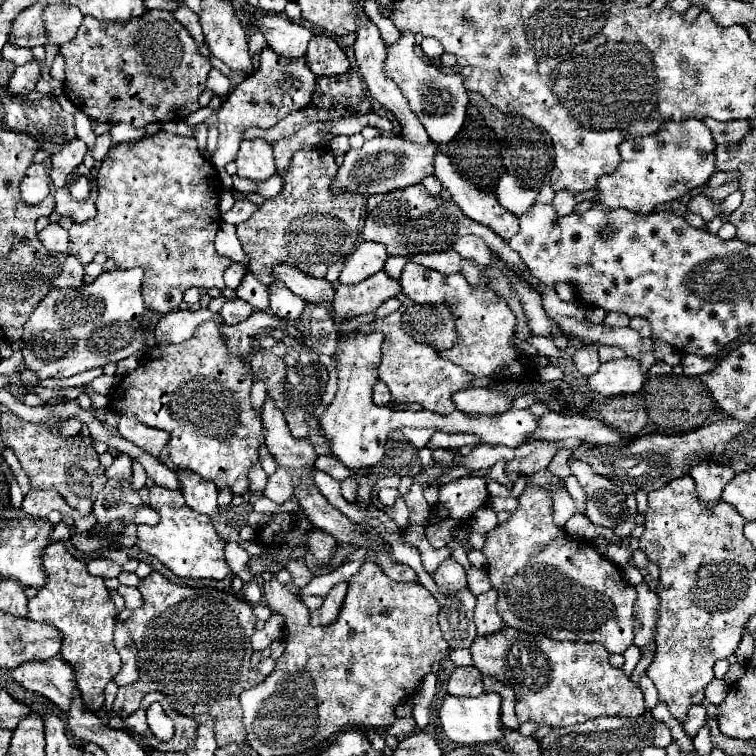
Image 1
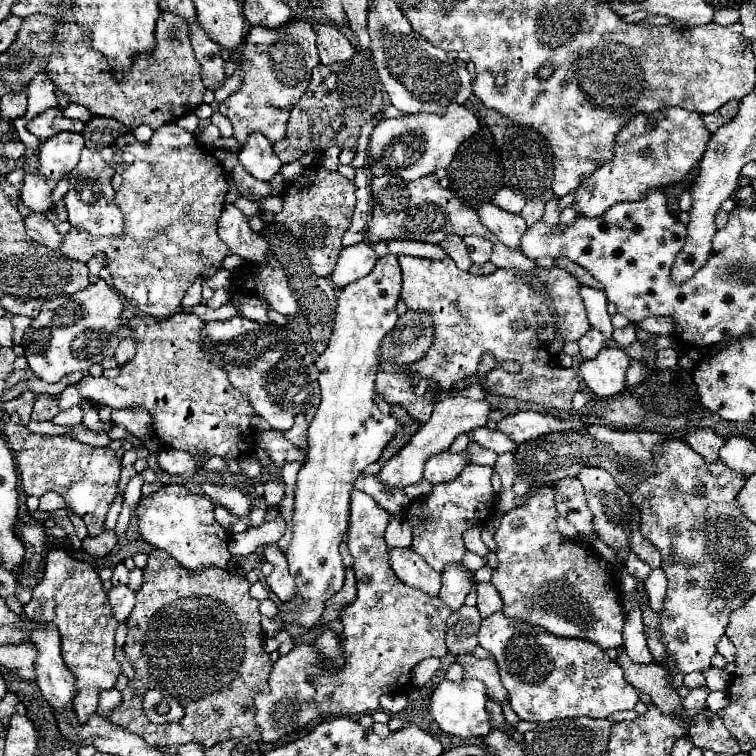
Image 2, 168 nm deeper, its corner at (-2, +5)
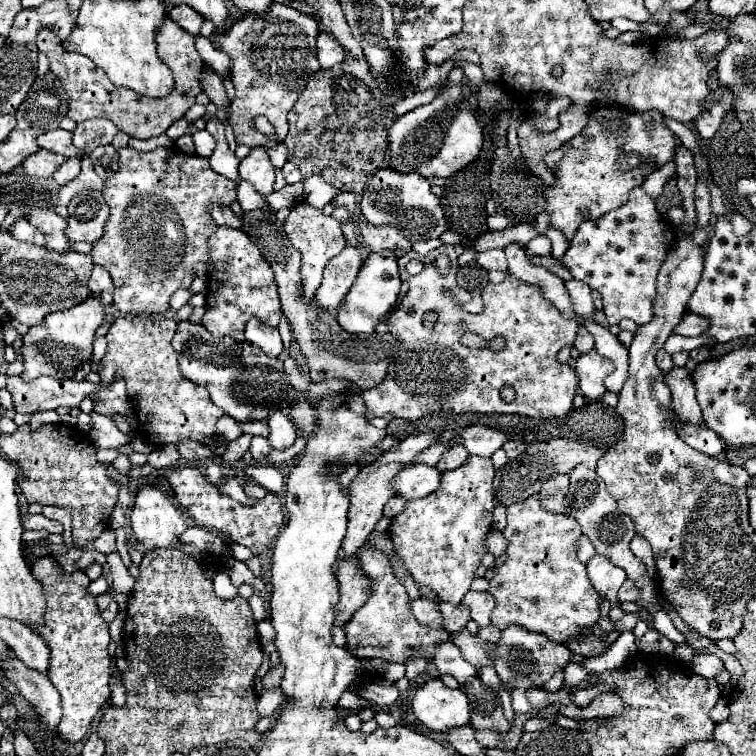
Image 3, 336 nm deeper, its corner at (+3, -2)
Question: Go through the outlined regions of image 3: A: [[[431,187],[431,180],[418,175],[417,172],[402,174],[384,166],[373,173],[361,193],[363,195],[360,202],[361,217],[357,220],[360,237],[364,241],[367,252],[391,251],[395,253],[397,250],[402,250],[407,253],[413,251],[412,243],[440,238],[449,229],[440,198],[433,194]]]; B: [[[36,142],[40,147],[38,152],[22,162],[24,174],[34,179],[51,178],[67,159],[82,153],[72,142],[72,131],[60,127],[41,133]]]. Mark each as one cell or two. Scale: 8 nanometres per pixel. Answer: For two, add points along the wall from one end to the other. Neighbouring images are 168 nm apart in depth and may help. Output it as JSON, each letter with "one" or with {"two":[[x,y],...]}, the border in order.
{"A":{"two":[[361,215],[371,226],[391,226],[411,243]]},"B":{"two":[[40,147],[61,153],[68,158]]}}

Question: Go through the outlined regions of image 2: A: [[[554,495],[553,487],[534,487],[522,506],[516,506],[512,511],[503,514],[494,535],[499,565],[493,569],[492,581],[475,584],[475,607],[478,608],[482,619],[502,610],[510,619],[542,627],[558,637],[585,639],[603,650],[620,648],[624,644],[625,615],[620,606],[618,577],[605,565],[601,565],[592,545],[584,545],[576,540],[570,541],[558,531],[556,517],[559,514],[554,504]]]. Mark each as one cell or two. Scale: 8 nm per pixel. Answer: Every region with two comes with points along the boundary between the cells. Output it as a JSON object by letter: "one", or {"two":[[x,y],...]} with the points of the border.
{"A":{"two":[[491,582],[501,597],[502,609]]}}

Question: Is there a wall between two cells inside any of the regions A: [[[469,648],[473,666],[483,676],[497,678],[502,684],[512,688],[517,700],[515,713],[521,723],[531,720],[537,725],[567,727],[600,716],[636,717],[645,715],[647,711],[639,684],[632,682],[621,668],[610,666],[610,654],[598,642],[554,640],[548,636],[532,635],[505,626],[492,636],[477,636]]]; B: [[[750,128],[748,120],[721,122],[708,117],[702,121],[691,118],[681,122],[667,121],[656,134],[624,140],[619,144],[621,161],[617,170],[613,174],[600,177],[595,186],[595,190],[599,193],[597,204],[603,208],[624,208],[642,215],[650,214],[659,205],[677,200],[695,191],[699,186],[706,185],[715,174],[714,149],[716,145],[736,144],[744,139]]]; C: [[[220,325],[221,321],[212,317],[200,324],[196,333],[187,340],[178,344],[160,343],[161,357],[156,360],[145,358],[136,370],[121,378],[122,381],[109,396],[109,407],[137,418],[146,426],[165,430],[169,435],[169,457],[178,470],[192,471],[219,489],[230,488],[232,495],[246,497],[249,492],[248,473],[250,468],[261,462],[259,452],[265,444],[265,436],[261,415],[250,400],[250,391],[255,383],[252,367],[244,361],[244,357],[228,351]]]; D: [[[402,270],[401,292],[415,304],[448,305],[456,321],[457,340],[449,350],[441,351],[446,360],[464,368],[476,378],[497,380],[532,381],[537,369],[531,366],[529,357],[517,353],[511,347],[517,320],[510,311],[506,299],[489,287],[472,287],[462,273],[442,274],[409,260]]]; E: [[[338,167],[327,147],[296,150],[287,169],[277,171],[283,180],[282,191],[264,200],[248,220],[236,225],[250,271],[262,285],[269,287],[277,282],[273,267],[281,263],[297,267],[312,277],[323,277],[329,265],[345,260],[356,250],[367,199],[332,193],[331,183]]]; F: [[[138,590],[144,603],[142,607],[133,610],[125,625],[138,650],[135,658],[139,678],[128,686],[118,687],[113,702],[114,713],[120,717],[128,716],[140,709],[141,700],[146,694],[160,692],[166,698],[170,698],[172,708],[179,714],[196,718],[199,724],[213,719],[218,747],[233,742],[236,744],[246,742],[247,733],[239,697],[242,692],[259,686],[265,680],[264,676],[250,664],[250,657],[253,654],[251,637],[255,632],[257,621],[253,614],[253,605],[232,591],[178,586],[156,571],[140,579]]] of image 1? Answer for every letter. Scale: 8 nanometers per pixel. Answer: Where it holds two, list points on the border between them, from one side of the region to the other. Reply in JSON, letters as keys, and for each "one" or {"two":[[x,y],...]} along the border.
{"A":"one","B":{"two":[[703,121],[713,141],[717,144]]},"C":"one","D":"one","E":"one","F":"one"}

